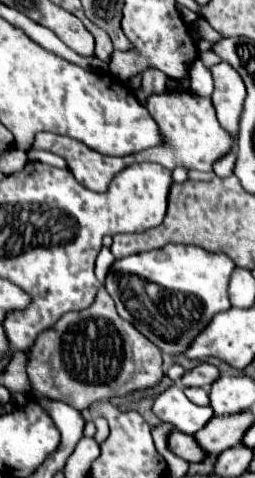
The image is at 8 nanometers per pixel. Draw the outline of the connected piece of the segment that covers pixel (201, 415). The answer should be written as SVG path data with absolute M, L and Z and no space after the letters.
M174 384L156 398L154 414L162 422L174 424L176 430L182 430L186 434L196 434L214 416L214 410L210 410L210 406L192 404L184 396L182 388L178 384Z

